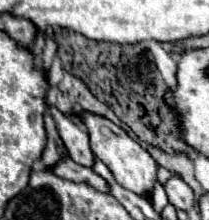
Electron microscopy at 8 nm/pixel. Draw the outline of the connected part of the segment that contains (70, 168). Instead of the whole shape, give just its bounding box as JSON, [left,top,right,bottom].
[51,159,109,193]

